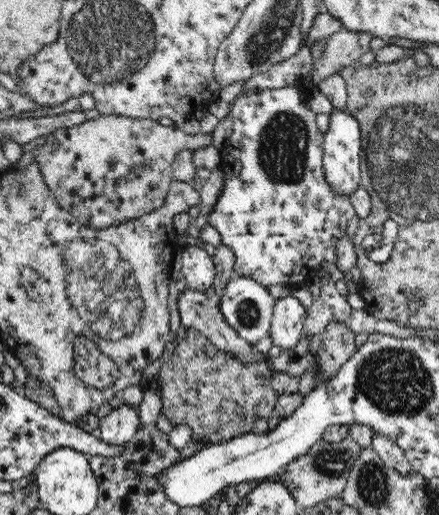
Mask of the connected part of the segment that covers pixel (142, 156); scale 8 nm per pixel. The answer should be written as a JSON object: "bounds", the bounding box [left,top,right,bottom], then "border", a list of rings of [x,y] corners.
{"bounds":[31,115,214,229],"border":[[[102,115],[96,119],[88,119],[82,124],[70,127],[70,128],[58,128],[54,132],[50,132],[44,136],[45,141],[38,146],[35,146],[31,152],[34,161],[38,163],[40,167],[40,173],[42,173],[42,179],[46,183],[46,187],[52,191],[54,198],[58,201],[61,208],[64,208],[68,213],[71,213],[82,224],[93,227],[94,229],[106,229],[119,223],[142,217],[152,212],[155,212],[158,208],[164,206],[169,188],[173,183],[173,162],[175,156],[180,150],[184,148],[191,148],[194,151],[203,149],[206,147],[214,147],[213,145],[213,133],[200,132],[195,135],[186,133],[182,129],[176,129],[176,127],[162,126],[156,123],[154,119],[134,119],[126,116],[116,115]]]}

